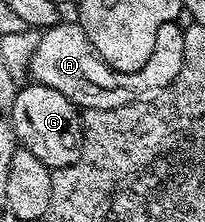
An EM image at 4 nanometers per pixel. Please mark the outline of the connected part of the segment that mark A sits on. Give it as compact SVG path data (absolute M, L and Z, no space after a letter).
M73 20L65 21L45 30L39 36L36 51L32 51L28 77L31 82L60 91L60 95L82 109L115 109L141 102L167 89L176 75L180 75L180 67L184 67L186 30L181 29L176 21L164 23L164 27L156 31L156 48L148 58L148 63L144 63L140 71L131 73L108 67L108 63L100 59L92 43L88 43L88 35L84 35L80 26Z

